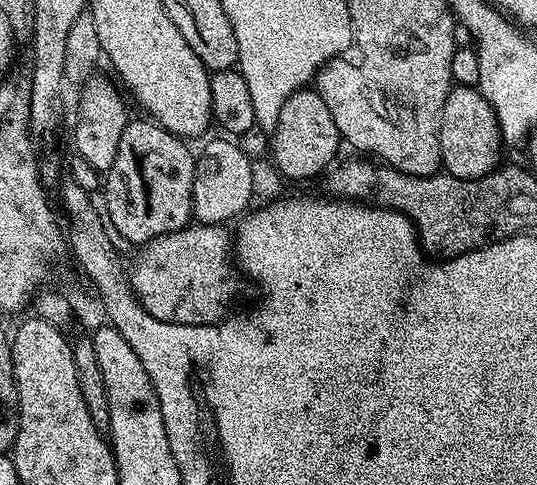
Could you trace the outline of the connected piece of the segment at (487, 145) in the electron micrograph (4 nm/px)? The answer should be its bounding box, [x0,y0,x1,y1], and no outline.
[440,86,504,180]

